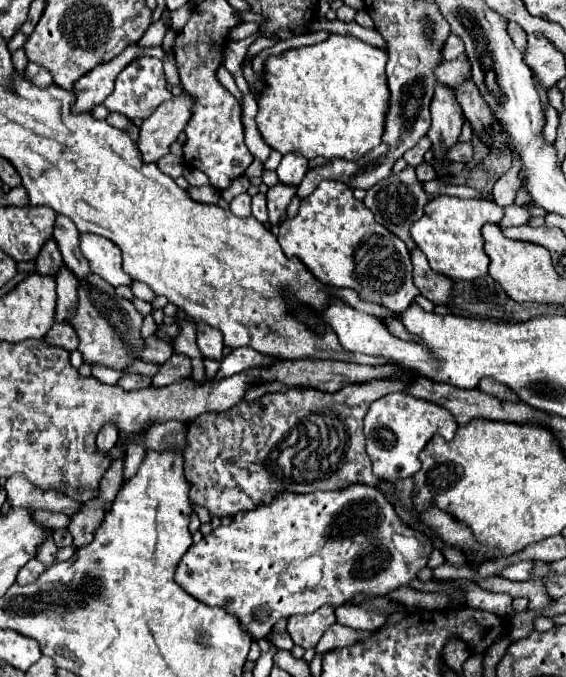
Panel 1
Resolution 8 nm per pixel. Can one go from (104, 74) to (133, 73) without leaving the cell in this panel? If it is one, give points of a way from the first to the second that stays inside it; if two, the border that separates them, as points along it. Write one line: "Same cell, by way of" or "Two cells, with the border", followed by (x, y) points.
Two cells, with the border (104, 103), (104, 100), (113, 92), (118, 74), (128, 64), (146, 56), (163, 61)

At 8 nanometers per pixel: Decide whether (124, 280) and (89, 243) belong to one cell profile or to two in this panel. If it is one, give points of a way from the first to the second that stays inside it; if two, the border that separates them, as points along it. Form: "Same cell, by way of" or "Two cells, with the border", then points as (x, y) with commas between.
Same cell, by way of (103, 263)

